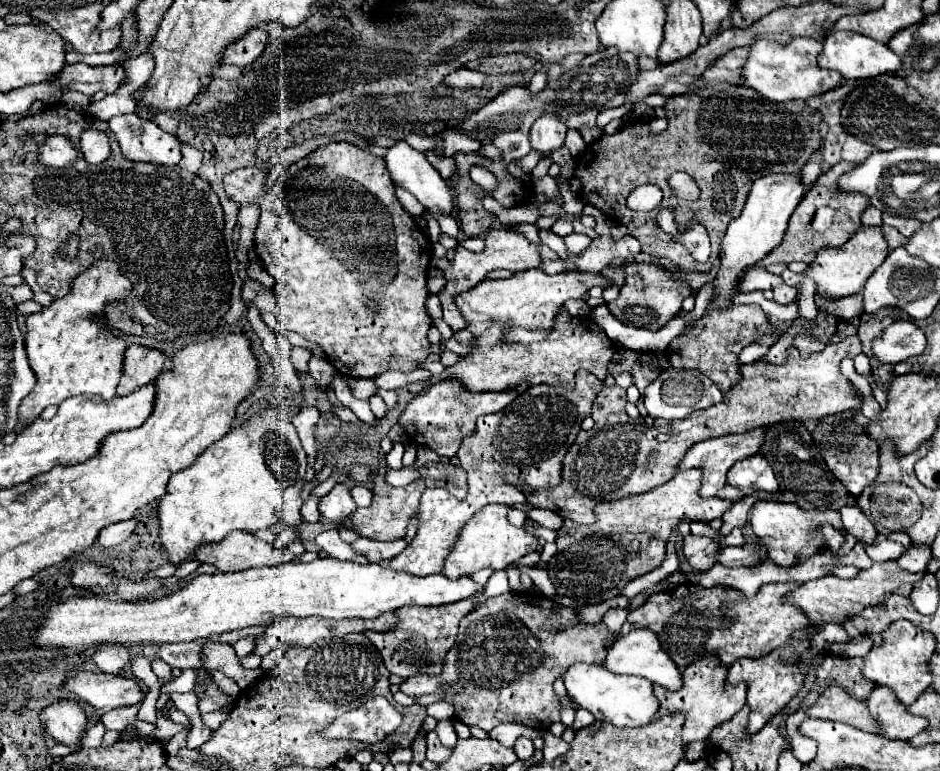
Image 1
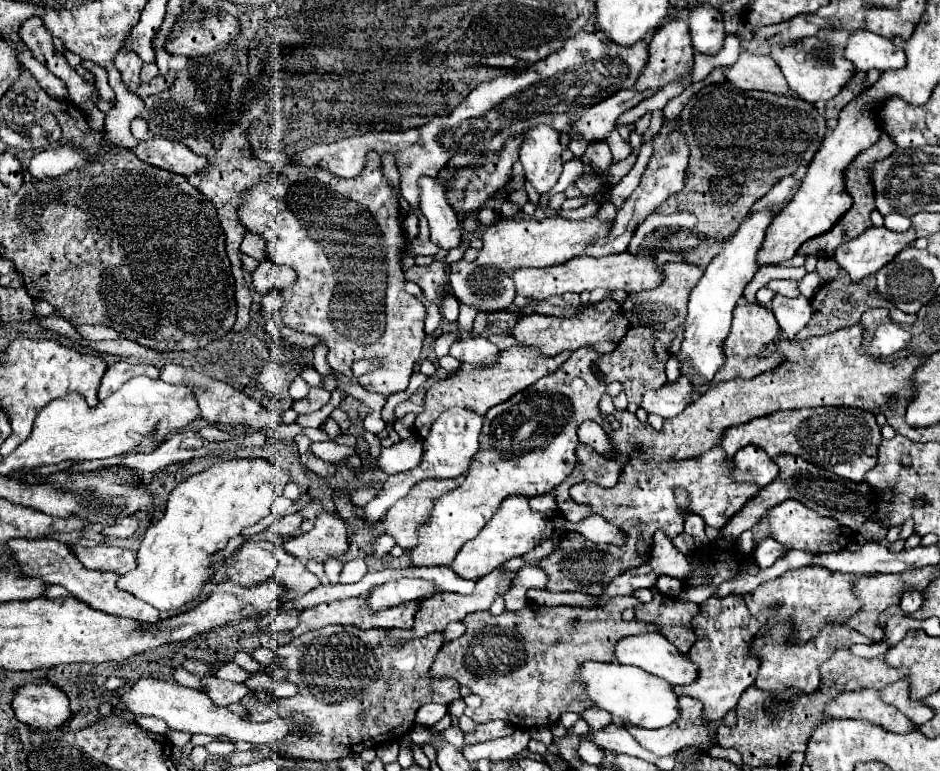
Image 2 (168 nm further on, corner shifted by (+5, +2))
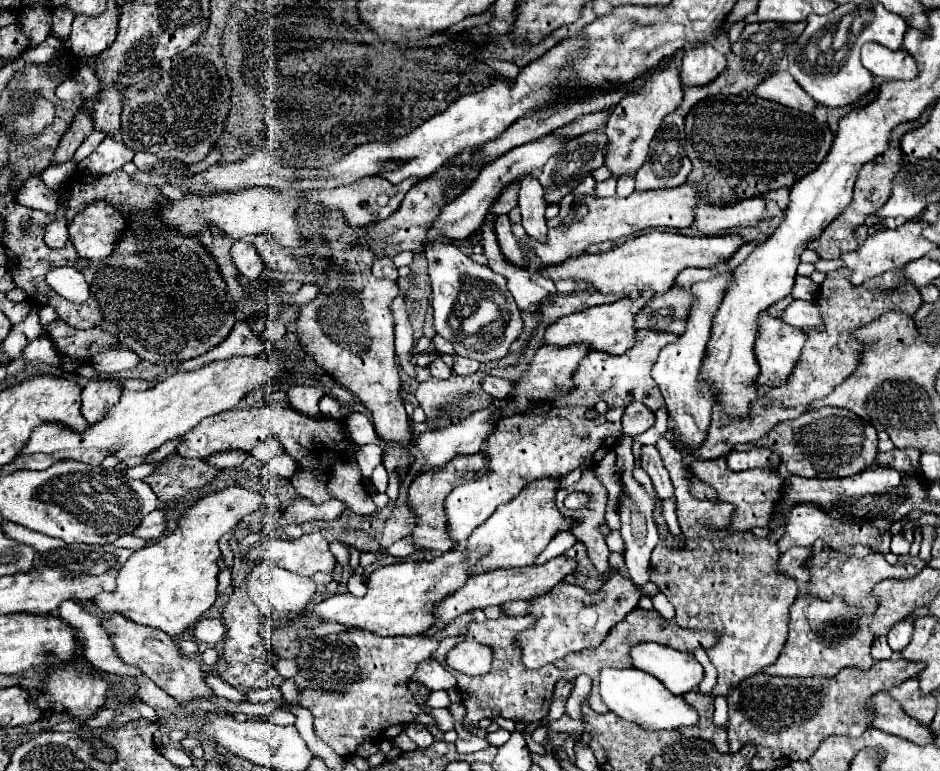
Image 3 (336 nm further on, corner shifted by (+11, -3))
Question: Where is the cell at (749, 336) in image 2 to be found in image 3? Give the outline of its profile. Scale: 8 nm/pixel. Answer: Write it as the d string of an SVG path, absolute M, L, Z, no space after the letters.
M764 313L760 317L760 333L754 347L760 363L758 385L780 387L788 383L806 339L808 337L804 331Z

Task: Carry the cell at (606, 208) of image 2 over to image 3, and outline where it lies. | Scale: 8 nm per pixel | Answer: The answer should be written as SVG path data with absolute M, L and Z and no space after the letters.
M622 176L617 181L616 194L619 197L627 197L635 190L635 177Z

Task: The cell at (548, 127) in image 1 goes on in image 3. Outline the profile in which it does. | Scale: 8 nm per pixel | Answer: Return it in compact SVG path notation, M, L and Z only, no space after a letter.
M528 175L520 183L520 211L522 211L522 227L530 239L544 239L548 233L544 211L544 187L534 175Z

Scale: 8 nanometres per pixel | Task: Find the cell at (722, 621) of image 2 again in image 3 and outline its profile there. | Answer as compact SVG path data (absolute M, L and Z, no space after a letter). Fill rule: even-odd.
M664 437L656 443L656 449L674 485L678 501L676 515L682 533L680 539L668 533L652 551L650 581L656 583L660 593L674 605L674 619L680 627L716 629L720 633L718 643L706 653L718 669L718 683L712 693L714 697L726 695L732 685L772 665L786 643L788 615L798 595L798 583L776 571L776 559L780 559L776 543L784 535L784 529L774 529L768 539L756 539L750 531L730 533L728 527L734 507L730 503L694 499L688 491L682 453ZM716 511L728 513L716 517Z

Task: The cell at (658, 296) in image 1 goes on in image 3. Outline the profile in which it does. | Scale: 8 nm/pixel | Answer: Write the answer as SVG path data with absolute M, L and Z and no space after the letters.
M684 269L678 283L664 295L656 295L636 317L636 329L654 329L680 335L688 321L688 303L692 303L692 283L712 279L714 269Z

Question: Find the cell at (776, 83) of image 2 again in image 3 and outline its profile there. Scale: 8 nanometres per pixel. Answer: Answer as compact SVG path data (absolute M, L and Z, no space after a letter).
M782 71L782 73L776 73L772 75L770 79L762 81L756 91L754 91L758 97L762 99L768 99L768 101L776 101L776 103L782 103L786 107L792 107L792 109L798 109L802 113L814 113L816 109L816 101L792 79L792 75L788 71Z

